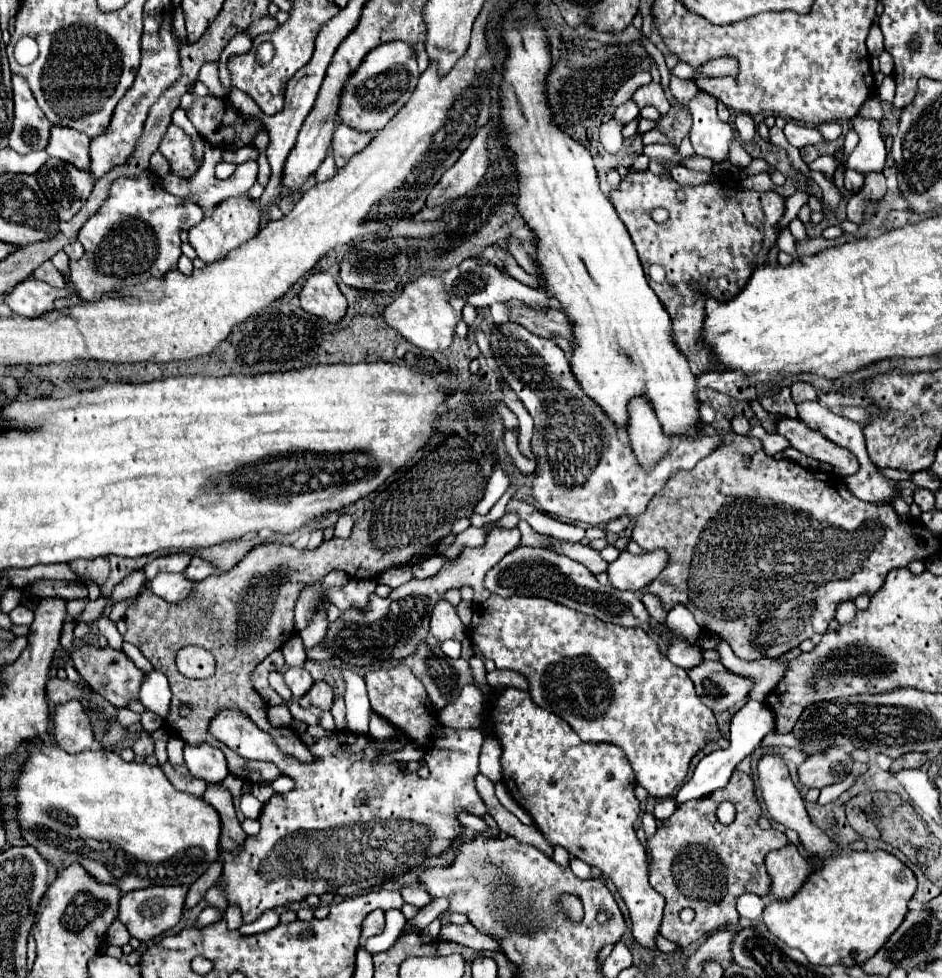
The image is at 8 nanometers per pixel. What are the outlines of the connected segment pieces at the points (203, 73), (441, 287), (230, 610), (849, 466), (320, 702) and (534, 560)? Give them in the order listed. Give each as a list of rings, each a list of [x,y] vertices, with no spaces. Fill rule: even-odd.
[[[216,63],[214,65],[204,65],[200,69],[200,77],[198,79],[212,91],[212,95],[216,95],[216,97],[228,97],[228,91],[218,81],[218,65]]]
[[[466,259],[462,265],[448,269],[446,273],[420,273],[414,281],[408,281],[400,295],[384,307],[384,321],[398,331],[406,341],[410,341],[418,349],[430,349],[430,351],[446,351],[452,343],[454,329],[460,321],[460,311],[464,305],[490,307],[498,301],[510,301],[518,297],[532,309],[548,309],[548,295],[544,291],[530,289],[522,285],[520,281],[512,279],[508,273],[502,273],[492,263],[482,263],[480,259]]]
[[[446,435],[442,445],[434,447],[428,455],[426,461],[418,461],[410,469],[404,471],[404,477],[398,477],[396,481],[388,483],[386,489],[378,491],[376,497],[372,499],[370,507],[364,511],[362,519],[354,523],[352,535],[348,539],[338,539],[332,537],[330,541],[324,541],[316,549],[296,549],[294,545],[282,545],[282,543],[262,543],[256,545],[254,549],[248,551],[248,555],[236,563],[230,571],[222,575],[210,575],[194,585],[190,595],[182,603],[166,603],[164,599],[156,597],[152,591],[144,591],[138,595],[138,599],[128,607],[126,611],[126,625],[128,631],[124,635],[126,643],[136,645],[142,655],[152,663],[152,667],[160,673],[164,673],[170,681],[172,689],[172,701],[170,701],[170,713],[164,719],[164,729],[170,735],[180,737],[186,743],[210,743],[214,747],[224,749],[220,741],[208,735],[208,721],[214,717],[216,711],[220,709],[240,709],[244,711],[260,729],[266,729],[278,743],[278,747],[286,755],[294,755],[296,759],[304,763],[313,763],[315,757],[310,753],[308,747],[300,741],[300,737],[290,729],[290,727],[274,727],[270,725],[266,717],[266,701],[256,693],[256,689],[250,683],[250,671],[256,663],[260,663],[266,655],[270,655],[276,649],[282,649],[282,645],[294,635],[294,603],[300,593],[300,589],[306,583],[314,583],[324,579],[330,571],[338,569],[344,571],[346,575],[354,579],[372,579],[384,573],[390,567],[400,567],[412,563],[424,549],[436,545],[442,537],[446,537],[452,531],[452,525],[460,517],[468,517],[478,501],[484,497],[486,491],[486,481],[490,479],[490,473],[494,469],[494,455],[482,455],[482,457],[472,457],[472,445],[460,437],[460,435]],[[184,645],[198,645],[210,651],[216,659],[216,673],[208,679],[188,679],[184,677],[174,663],[176,651]],[[180,703],[190,703],[192,705],[192,715],[180,717],[178,715],[178,705]]]
[[[774,415],[774,417],[776,417],[776,423],[774,423],[776,429],[774,431],[778,435],[786,437],[794,449],[798,449],[804,455],[814,457],[818,461],[830,463],[844,477],[858,471],[860,465],[858,465],[856,457],[848,449],[828,441],[822,433],[812,431],[810,427],[806,427],[804,423],[800,423],[796,419],[790,419],[786,415]]]
[[[316,681],[310,687],[310,691],[298,699],[300,707],[312,707],[312,705],[316,705],[320,709],[330,709],[332,701],[334,701],[334,693],[332,693],[332,687],[326,681]]]
[[[540,547],[514,549],[486,573],[484,587],[500,597],[512,597],[512,595],[544,597],[562,603],[570,609],[576,609],[580,613],[594,615],[602,621],[618,623],[624,627],[642,627],[644,631],[650,633],[650,615],[644,603],[632,591],[618,591],[612,585],[602,585],[594,577],[594,573],[590,573],[584,565],[566,559],[566,555],[552,553],[552,549],[540,549]]]

